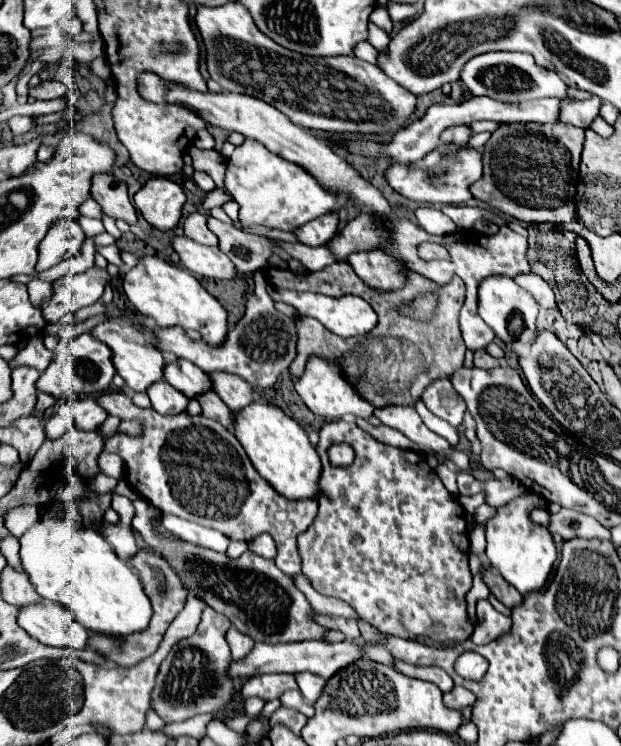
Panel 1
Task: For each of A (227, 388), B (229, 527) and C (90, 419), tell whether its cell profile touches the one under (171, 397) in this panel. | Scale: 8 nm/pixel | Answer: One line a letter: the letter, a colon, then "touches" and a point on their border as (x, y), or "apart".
A: apart
B: touches (166, 415)
C: apart

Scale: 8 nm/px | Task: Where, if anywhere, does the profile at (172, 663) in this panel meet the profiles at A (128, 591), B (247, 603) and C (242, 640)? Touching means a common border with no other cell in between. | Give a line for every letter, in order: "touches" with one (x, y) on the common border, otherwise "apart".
A: apart
B: touches (220, 613)
C: touches (228, 643)

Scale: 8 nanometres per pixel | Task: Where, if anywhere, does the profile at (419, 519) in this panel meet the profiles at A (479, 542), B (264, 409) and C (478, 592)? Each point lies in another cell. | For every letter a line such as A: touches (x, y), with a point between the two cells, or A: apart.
A: touches (469, 542)
B: touches (321, 471)
C: touches (466, 603)

